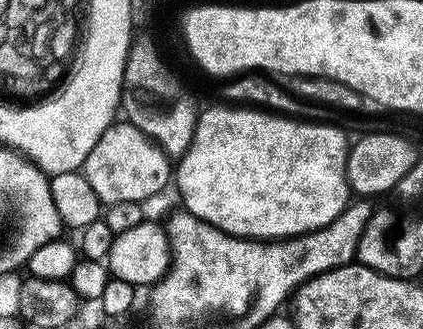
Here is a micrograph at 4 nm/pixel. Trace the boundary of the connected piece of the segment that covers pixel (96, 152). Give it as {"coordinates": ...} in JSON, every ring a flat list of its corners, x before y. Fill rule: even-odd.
{"coordinates":[[115,122,108,130,104,130,104,134,100,134,100,142,96,142,96,146,92,146,84,165,84,175,88,178,88,182,92,182,92,190,96,190,103,205,147,202,146,200,152,199,169,180,171,183,172,164,166,153,153,140,147,138,137,126,129,122,123,122,123,124]]}

